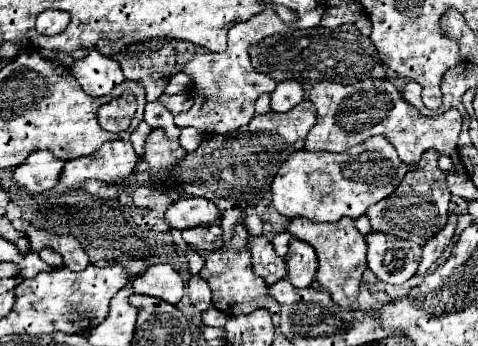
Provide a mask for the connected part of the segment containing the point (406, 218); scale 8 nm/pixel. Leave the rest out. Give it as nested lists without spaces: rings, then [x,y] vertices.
[[[427,150],[421,156],[419,166],[405,174],[401,184],[389,198],[369,206],[367,216],[375,232],[395,234],[399,238],[405,238],[423,246],[429,238],[433,238],[437,232],[443,230],[447,222],[451,194],[449,194],[449,188],[445,186],[445,174],[439,170],[437,160],[439,160],[439,154],[435,150]]]

